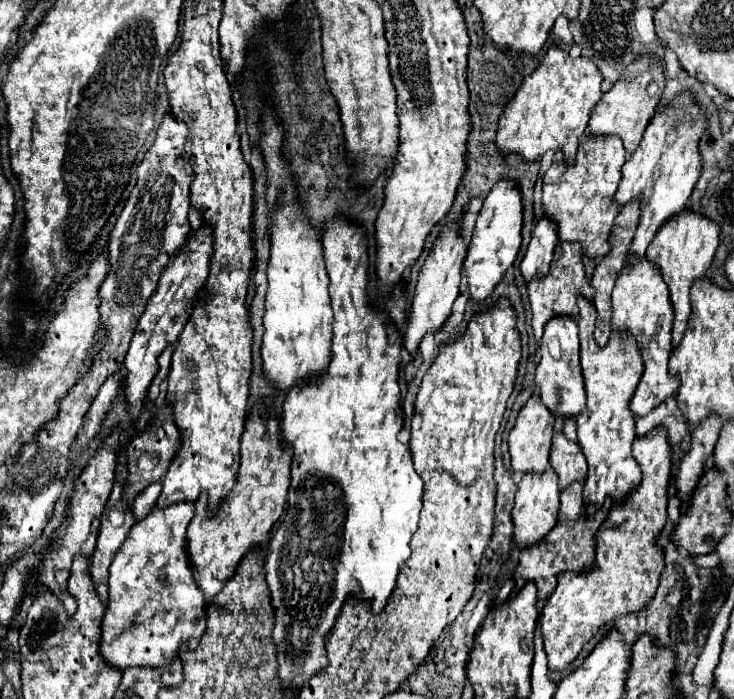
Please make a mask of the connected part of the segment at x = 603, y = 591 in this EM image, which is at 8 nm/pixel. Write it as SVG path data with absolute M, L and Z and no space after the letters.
M662 429L636 439L632 457L642 469L642 481L624 505L614 505L596 533L596 565L582 573L560 573L558 585L538 619L544 651L550 671L564 671L582 651L582 647L606 623L628 613L638 613L656 595L660 573L664 569L658 549L658 533L666 523L666 489L672 471L672 453Z

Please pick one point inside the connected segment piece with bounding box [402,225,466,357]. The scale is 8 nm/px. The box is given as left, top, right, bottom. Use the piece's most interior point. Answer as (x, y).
(438, 286)

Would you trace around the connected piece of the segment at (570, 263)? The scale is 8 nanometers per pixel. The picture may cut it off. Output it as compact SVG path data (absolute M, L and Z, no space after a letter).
M558 243L554 249L554 259L550 263L548 275L540 279L532 279L528 283L528 297L530 297L530 309L532 309L532 331L536 339L536 347L540 347L544 327L554 317L578 317L578 299L584 297L592 301L594 289L590 287L584 267L582 267L582 251L580 243Z

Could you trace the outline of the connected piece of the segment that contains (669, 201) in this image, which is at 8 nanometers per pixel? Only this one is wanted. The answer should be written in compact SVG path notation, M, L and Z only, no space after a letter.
M682 93L674 99L674 105L668 109L658 109L652 117L646 133L638 145L638 149L630 155L630 159L622 167L622 179L614 193L614 201L624 207L626 201L640 201L640 223L636 235L628 247L626 259L642 259L652 237L660 231L660 227L682 213L688 205L688 197L700 177L702 159L698 155L698 139L706 129L706 121L700 115L700 107L688 93Z

